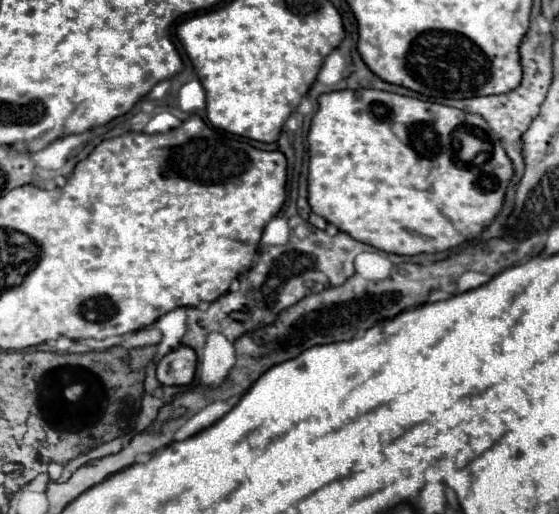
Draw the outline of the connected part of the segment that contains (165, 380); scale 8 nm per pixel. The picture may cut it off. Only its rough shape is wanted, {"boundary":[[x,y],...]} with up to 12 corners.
{"boundary":[[181,344],[157,362],[157,380],[185,386],[195,376],[193,348]]}

